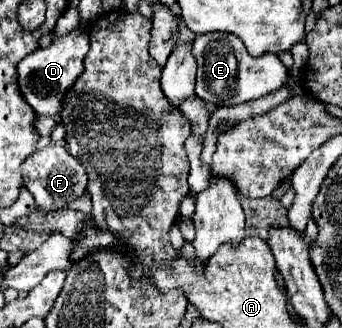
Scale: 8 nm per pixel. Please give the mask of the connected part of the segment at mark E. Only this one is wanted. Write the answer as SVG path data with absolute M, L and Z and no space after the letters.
M207 32L199 34L193 42L193 56L197 60L197 86L195 92L201 100L215 106L233 106L243 104L273 90L281 88L287 82L287 68L281 64L277 54L263 54L253 58L247 54L243 42L235 34L225 32Z

